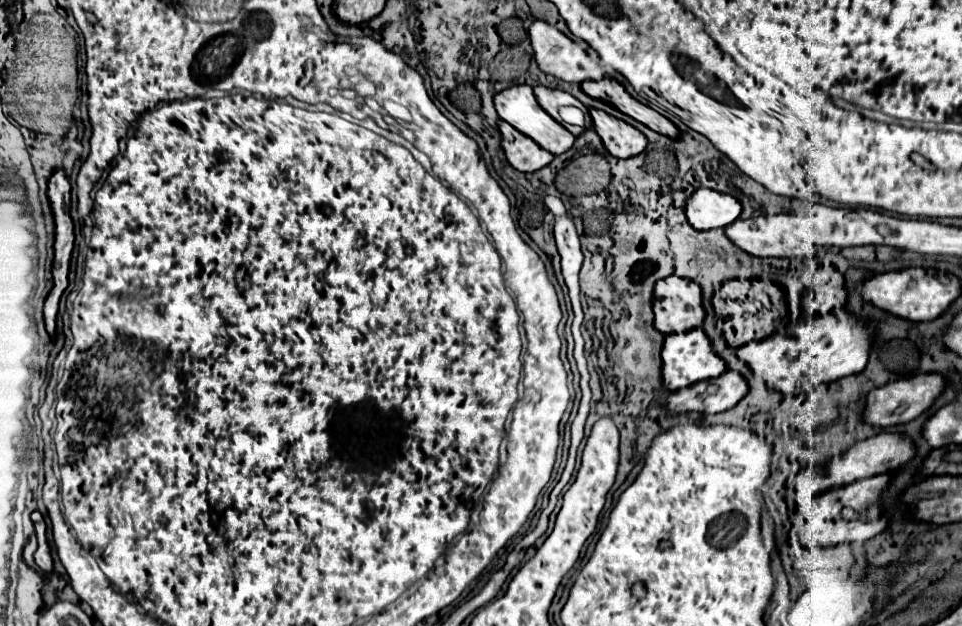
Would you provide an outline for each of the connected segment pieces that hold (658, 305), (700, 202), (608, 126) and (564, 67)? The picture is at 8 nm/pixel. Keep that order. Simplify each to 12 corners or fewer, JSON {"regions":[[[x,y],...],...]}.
{"regions":[[[669,275],[655,285],[655,327],[669,335],[705,321],[701,287]],[[697,189],[685,205],[689,223],[727,227],[741,203],[715,189]],[[591,107],[595,131],[611,155],[639,155],[647,137],[601,109]],[[545,21],[531,25],[543,73],[581,83],[603,81],[605,69],[579,41]]]}

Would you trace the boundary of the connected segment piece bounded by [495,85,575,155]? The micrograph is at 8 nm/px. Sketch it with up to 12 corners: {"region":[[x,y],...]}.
{"region":[[531,85],[495,95],[503,121],[553,155],[575,137],[541,109]]}

